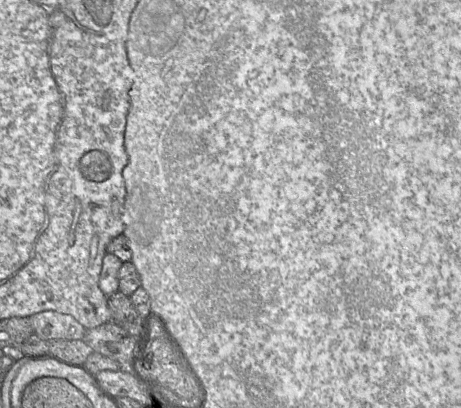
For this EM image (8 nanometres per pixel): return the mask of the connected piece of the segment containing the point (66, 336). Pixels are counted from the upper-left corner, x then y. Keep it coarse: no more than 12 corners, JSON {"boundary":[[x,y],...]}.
{"boundary":[[56,311],[31,315],[45,341],[83,340],[87,329]]}

